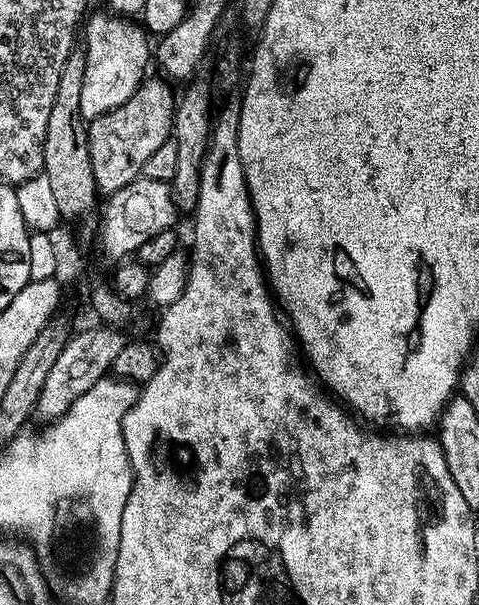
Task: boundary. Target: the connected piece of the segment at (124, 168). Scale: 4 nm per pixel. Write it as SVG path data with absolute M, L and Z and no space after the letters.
M148 77L121 108L92 119L87 126L89 160L98 189L104 195L115 194L138 179L149 156L172 137L177 94L171 91L170 81L159 78Z

